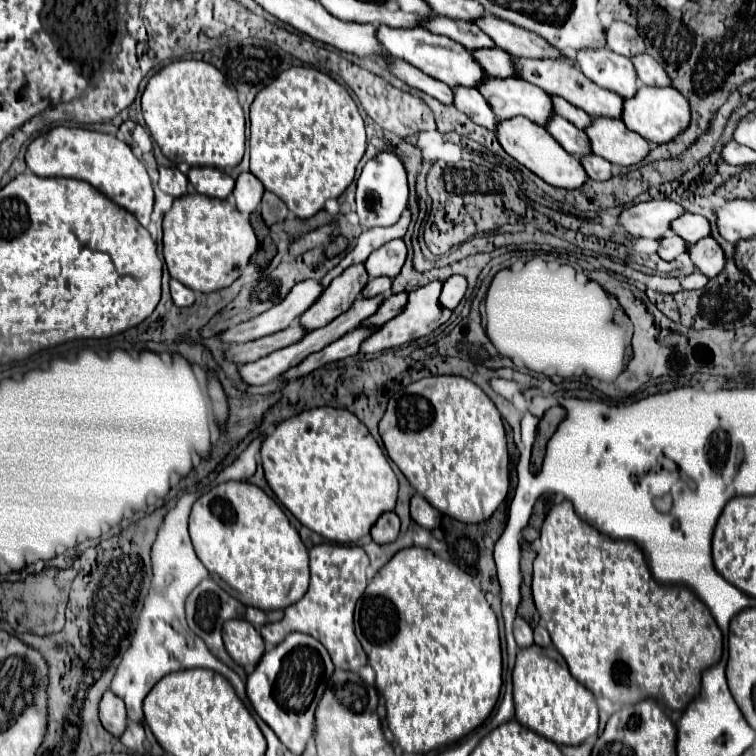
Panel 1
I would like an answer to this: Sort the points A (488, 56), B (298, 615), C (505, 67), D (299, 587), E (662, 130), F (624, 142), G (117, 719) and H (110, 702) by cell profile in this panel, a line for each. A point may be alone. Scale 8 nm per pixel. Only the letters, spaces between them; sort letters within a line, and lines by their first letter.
A C
B
D
E
F
G H

